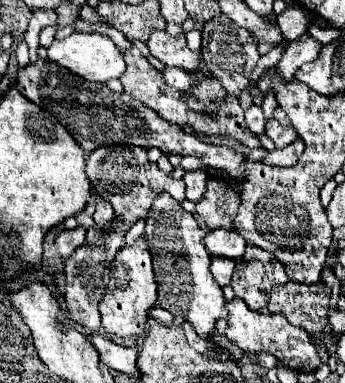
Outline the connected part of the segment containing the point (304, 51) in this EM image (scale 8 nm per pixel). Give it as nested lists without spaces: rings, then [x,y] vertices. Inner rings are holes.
[[[305,32],[299,40],[293,40],[289,42],[283,58],[279,60],[279,70],[281,70],[281,76],[291,82],[295,76],[295,70],[305,64],[305,62],[315,62],[321,54],[321,48],[323,44],[319,40],[315,40],[309,32]]]

